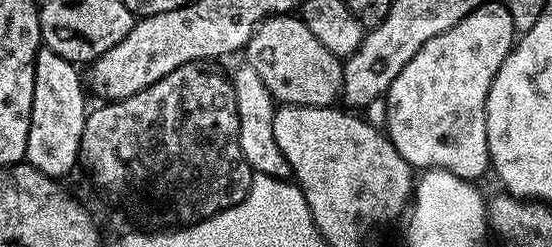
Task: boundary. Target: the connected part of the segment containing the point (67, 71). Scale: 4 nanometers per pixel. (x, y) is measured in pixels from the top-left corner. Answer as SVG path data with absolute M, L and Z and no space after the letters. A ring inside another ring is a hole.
M41 48L35 61L33 76L33 104L29 120L29 140L25 159L33 168L45 172L56 180L70 172L79 162L81 132L89 116L85 82L79 79L80 67L76 63L57 56L57 52ZM83 90L84 94L83 95Z

